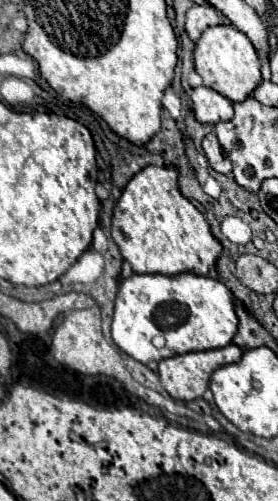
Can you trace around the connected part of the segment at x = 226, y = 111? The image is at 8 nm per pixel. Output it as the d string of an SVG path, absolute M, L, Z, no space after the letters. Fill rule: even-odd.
M207 86L191 90L191 100L195 104L195 118L201 124L215 126L233 118L233 102Z

